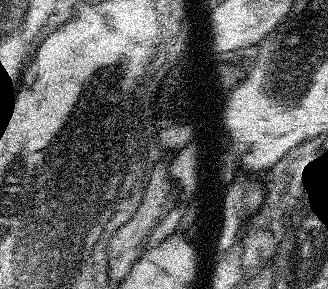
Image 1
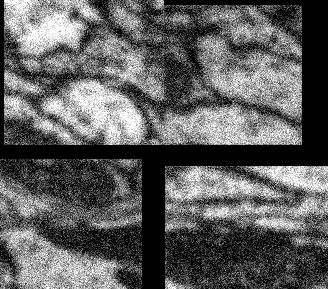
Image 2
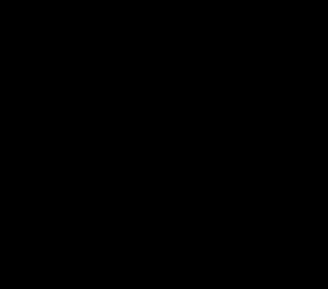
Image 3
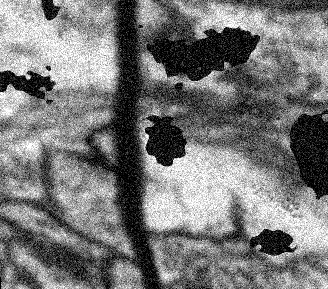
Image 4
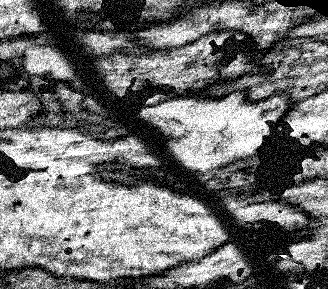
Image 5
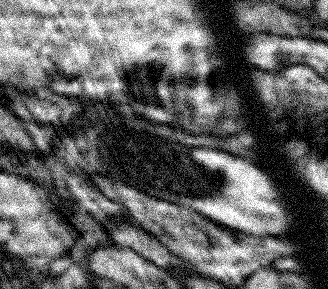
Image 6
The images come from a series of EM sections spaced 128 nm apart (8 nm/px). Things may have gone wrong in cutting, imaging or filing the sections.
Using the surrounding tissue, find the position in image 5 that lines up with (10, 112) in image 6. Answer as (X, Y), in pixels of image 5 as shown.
(12, 91)

